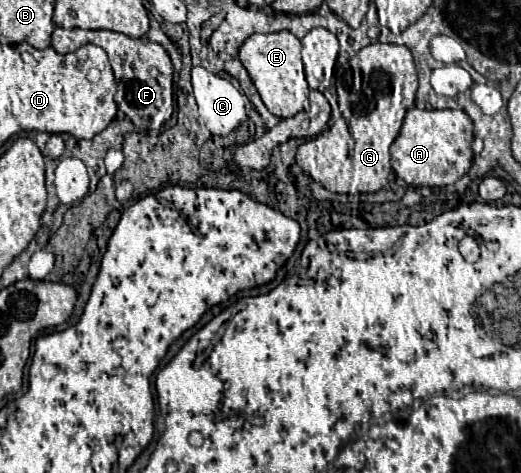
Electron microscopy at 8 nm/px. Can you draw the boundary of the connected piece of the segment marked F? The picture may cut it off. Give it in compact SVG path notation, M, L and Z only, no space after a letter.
M57 27L53 31L51 47L57 53L69 53L79 49L85 43L93 43L101 47L115 73L117 107L133 121L133 125L141 131L159 129L173 115L173 65L167 51L149 39L131 39L123 33L115 31L85 31L85 29L63 29Z

